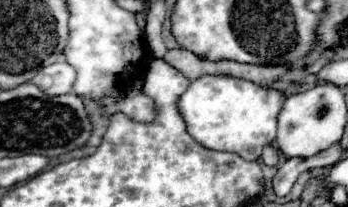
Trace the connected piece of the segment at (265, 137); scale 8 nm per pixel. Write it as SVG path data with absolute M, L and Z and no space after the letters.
M207 75L193 81L181 95L179 111L189 135L199 145L215 151L231 151L247 161L255 161L263 153L263 147L275 139L277 113L283 101L285 99L277 91L251 81Z

